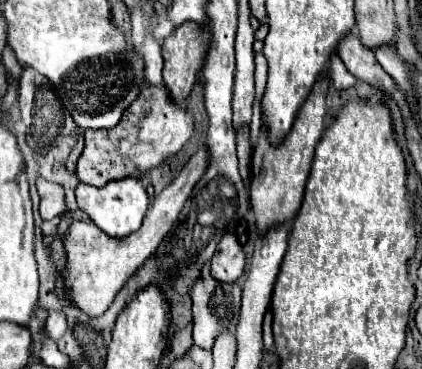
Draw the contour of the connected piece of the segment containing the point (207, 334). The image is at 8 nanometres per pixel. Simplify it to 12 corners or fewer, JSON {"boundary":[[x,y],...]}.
{"boundary":[[209,265],[191,291],[193,341],[211,351],[235,335],[241,283],[219,283]]}

